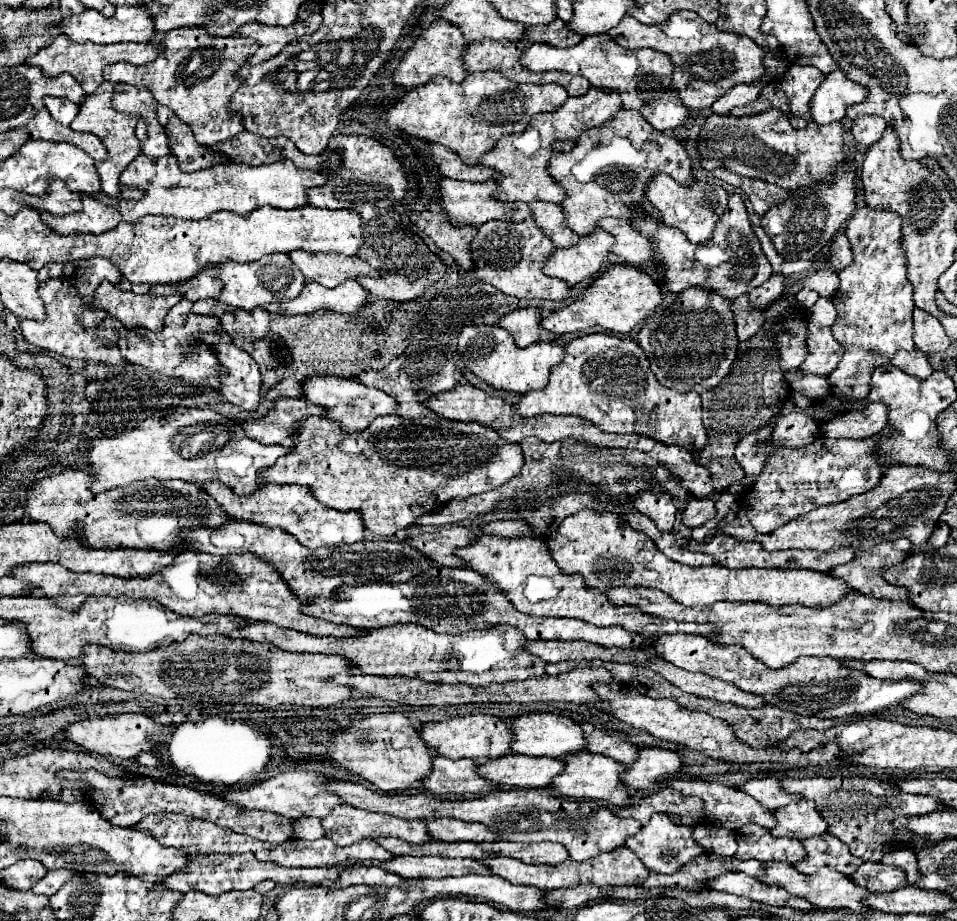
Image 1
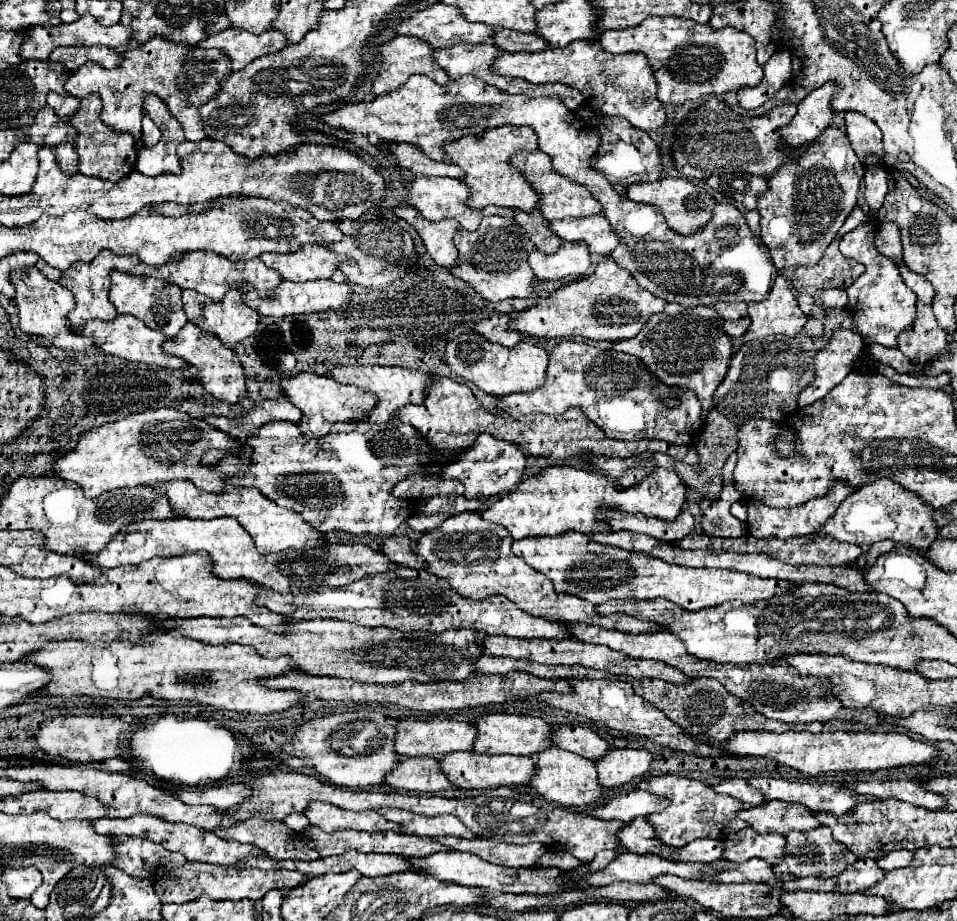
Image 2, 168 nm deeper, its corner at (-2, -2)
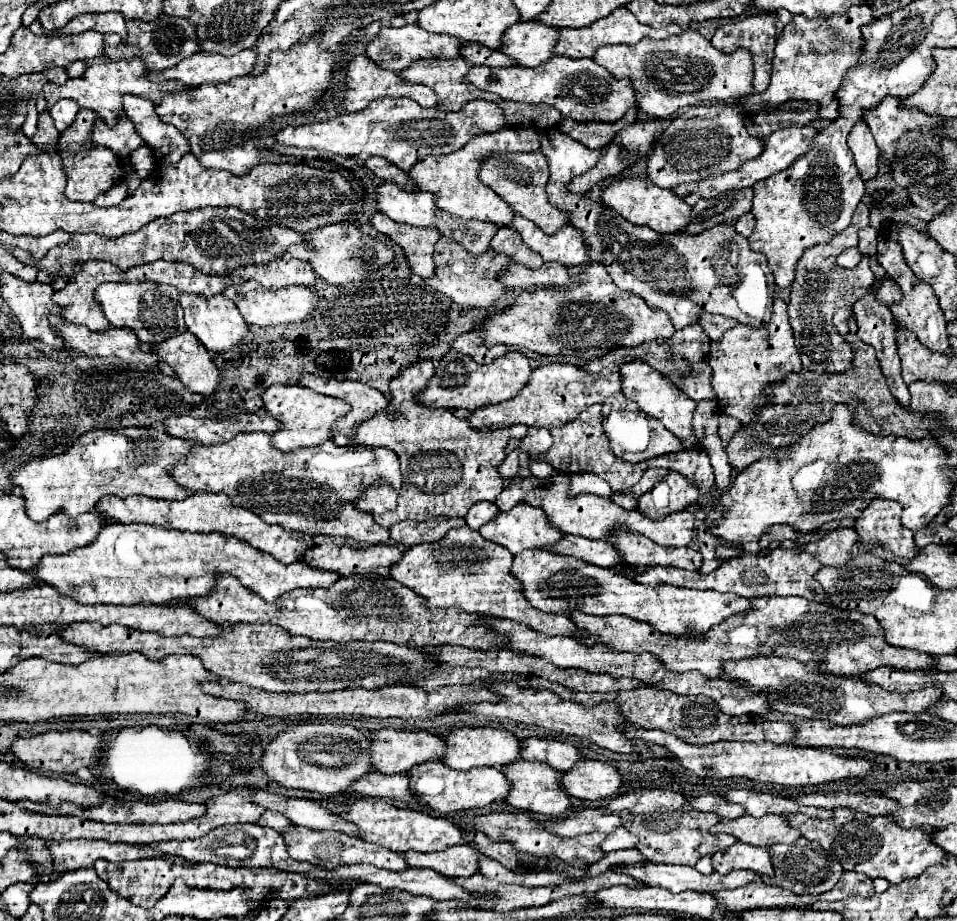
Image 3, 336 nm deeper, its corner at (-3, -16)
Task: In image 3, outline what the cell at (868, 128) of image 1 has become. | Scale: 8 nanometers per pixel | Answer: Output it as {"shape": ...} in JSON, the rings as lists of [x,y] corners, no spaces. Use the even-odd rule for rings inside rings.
{"shape":[[[859,122],[849,132],[849,148],[855,158],[855,166],[859,168],[859,176],[863,180],[869,180],[879,170],[879,148],[875,144],[875,138],[871,136],[871,130],[865,122]]]}

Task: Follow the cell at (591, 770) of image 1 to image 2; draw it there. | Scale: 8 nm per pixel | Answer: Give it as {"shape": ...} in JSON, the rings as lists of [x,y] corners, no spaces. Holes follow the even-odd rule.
{"shape":[[[548,748],[542,754],[536,754],[534,762],[538,774],[530,780],[530,786],[548,802],[560,806],[592,806],[602,798],[602,784],[596,776],[596,762],[580,758],[578,754],[560,748]]]}

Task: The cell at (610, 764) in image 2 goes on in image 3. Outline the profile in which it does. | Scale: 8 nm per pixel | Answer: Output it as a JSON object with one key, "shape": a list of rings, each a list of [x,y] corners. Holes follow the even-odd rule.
{"shape":[[[581,758],[575,762],[575,768],[561,774],[563,790],[567,790],[567,796],[581,798],[581,800],[603,800],[617,792],[621,786],[619,772],[597,760]]]}

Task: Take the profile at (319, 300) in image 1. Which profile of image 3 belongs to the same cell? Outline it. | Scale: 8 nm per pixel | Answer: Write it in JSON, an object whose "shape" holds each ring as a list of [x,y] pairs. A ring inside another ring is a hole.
{"shape":[[[255,280],[227,286],[223,290],[223,296],[227,296],[229,300],[235,302],[235,306],[239,308],[239,312],[247,324],[257,324],[257,326],[277,326],[277,324],[289,324],[289,322],[303,322],[309,318],[309,314],[313,312],[313,306],[317,302],[317,296],[305,286],[291,286],[291,288],[281,288],[281,290],[273,292],[273,290],[263,288]]]}

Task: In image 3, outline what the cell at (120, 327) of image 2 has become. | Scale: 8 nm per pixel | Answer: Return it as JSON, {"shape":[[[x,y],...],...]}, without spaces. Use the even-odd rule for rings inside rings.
{"shape":[[[51,316],[51,328],[65,340],[67,346],[87,356],[131,356],[139,348],[139,338],[131,328],[107,328],[103,332],[91,332],[87,326],[75,326],[61,316]]]}

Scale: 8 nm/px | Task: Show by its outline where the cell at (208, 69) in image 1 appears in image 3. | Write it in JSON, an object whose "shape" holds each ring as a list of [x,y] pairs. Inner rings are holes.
{"shape":[[[133,58],[133,60],[117,60],[117,62],[95,62],[95,64],[89,64],[83,72],[83,76],[77,76],[77,78],[69,78],[63,86],[59,84],[45,84],[43,90],[45,90],[45,100],[49,106],[53,106],[55,102],[59,102],[59,98],[69,98],[69,100],[75,100],[81,108],[87,108],[87,110],[93,110],[97,112],[105,124],[113,126],[117,122],[117,116],[123,114],[123,108],[121,108],[121,98],[125,94],[133,94],[133,96],[143,96],[143,98],[149,98],[153,102],[159,102],[165,94],[181,94],[181,92],[189,92],[189,88],[177,84],[175,80],[169,80],[165,84],[153,84],[147,80],[147,68],[143,64],[141,58]]]}

